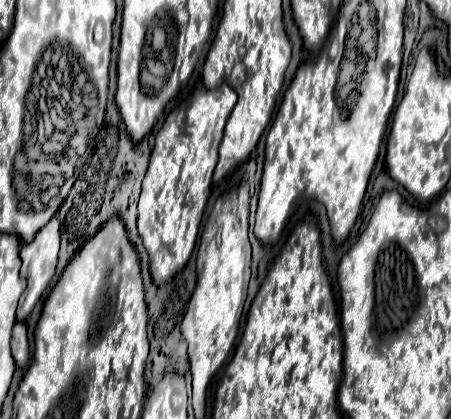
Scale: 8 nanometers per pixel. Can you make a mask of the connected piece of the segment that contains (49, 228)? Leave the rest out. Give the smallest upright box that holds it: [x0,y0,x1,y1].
[18,217,60,321]

